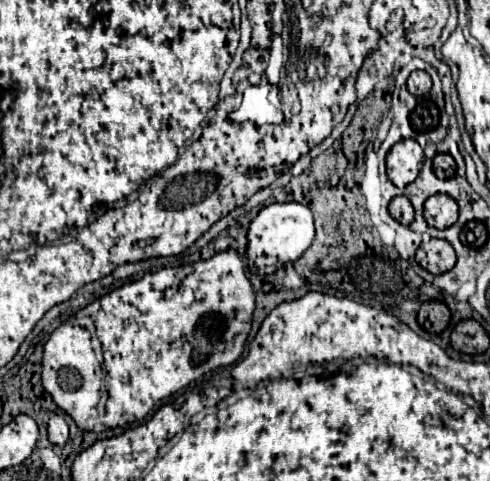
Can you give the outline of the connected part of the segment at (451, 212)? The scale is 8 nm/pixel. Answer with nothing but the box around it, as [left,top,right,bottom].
[424,194,458,228]

